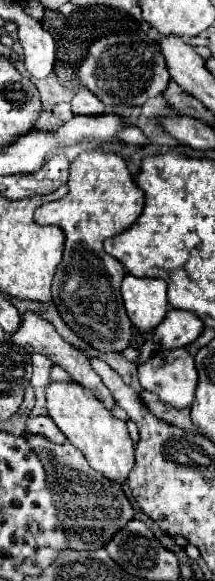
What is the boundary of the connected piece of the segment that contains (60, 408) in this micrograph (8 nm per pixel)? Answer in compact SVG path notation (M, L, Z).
M50 382L46 386L46 410L56 426L66 434L68 442L74 444L88 460L88 464L110 480L124 482L134 468L134 442L128 434L124 420L118 420L104 404L84 386L68 382Z

